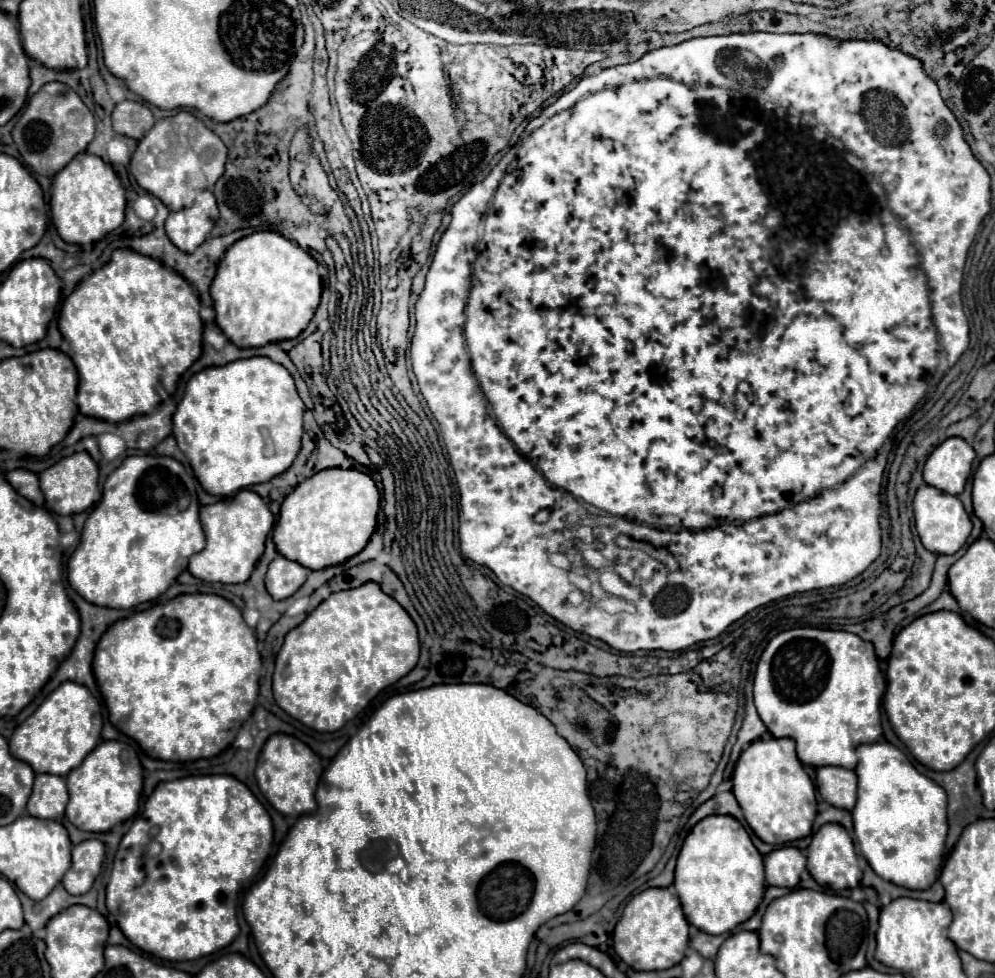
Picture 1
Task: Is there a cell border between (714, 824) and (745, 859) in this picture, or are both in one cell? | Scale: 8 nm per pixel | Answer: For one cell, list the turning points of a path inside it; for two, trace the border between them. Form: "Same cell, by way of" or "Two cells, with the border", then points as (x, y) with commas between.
Same cell, by way of (715, 833)

